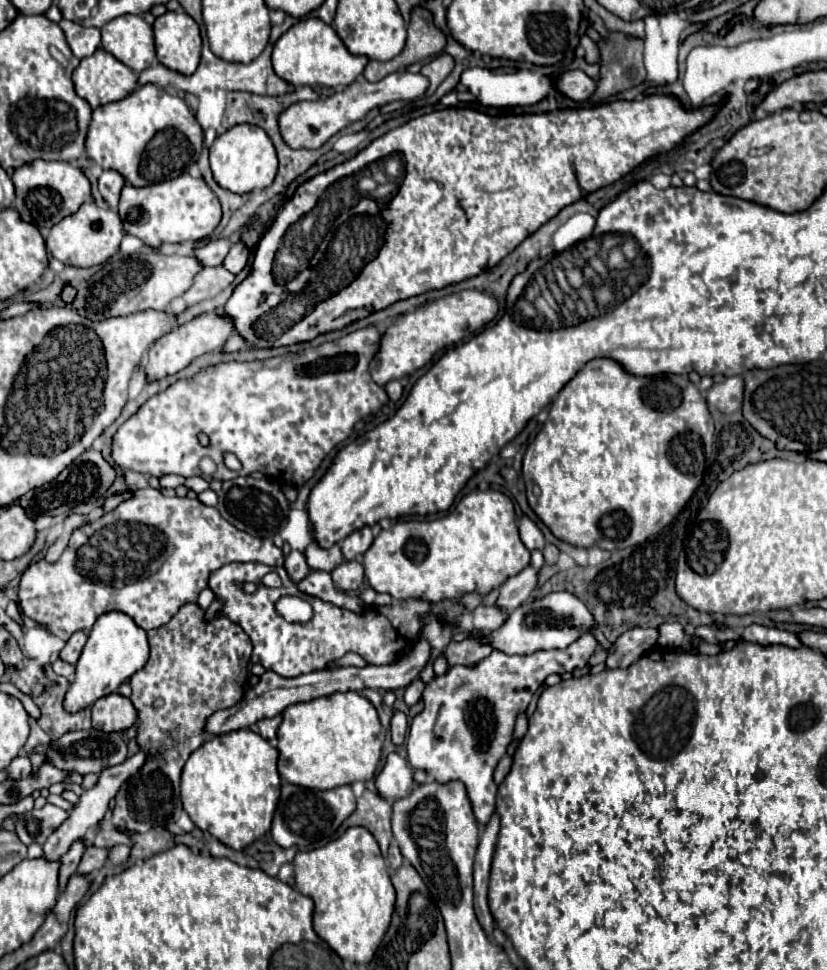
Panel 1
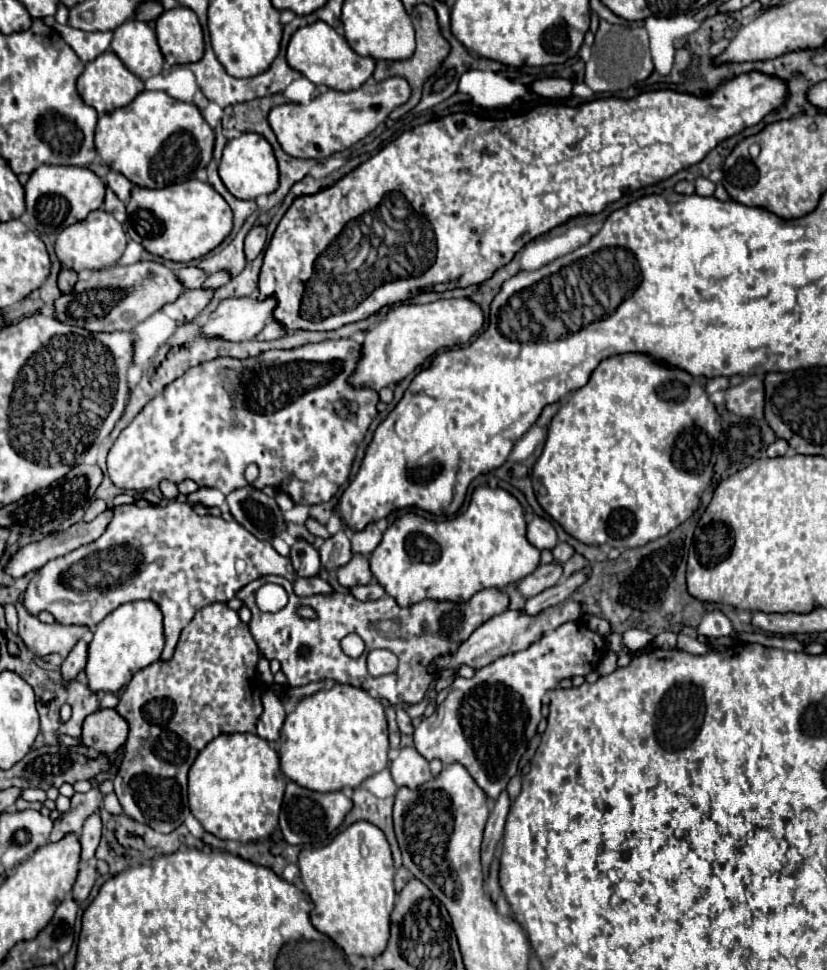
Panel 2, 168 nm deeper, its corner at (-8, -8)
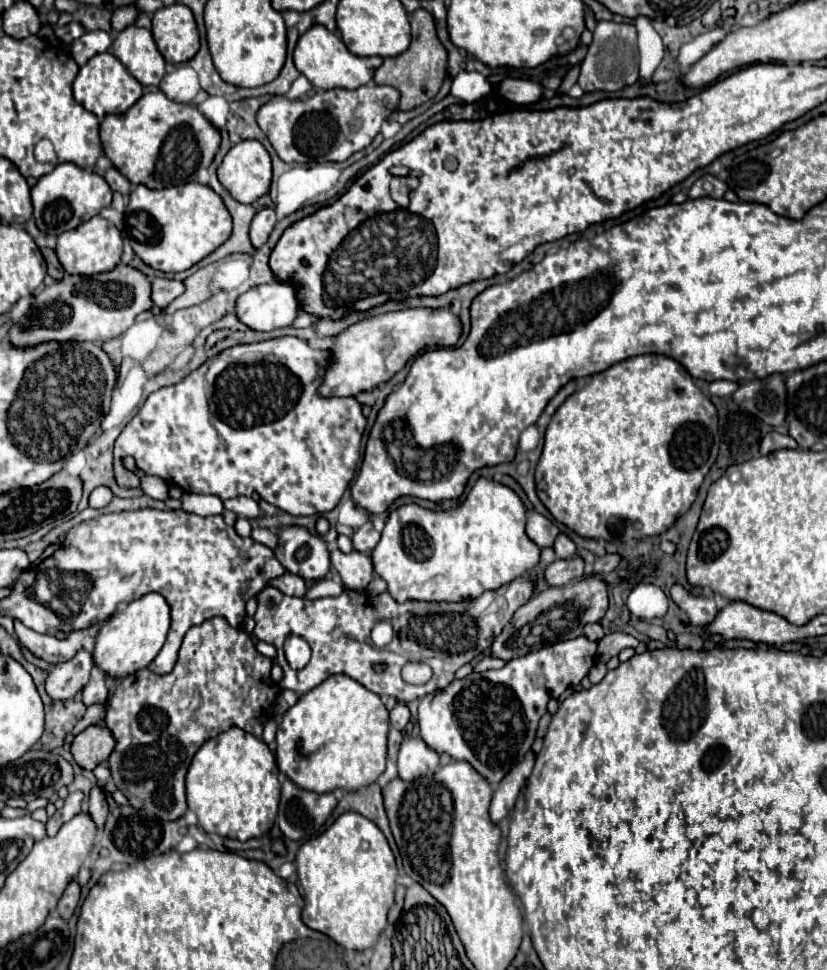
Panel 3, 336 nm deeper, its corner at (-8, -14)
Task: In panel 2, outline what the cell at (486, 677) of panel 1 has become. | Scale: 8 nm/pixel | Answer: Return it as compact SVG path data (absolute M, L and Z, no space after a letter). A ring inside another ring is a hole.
M572 621L546 633L528 649L500 657L486 669L476 669L472 679L458 677L446 691L442 719L436 721L434 715L414 729L416 749L428 761L440 759L444 765L464 765L486 795L496 799L510 777L516 775L520 759L538 729L542 695L566 677L588 675L604 651L604 637L588 629L584 621Z

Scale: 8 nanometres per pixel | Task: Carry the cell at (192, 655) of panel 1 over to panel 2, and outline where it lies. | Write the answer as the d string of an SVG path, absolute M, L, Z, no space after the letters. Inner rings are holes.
M214 603L202 607L186 629L182 629L170 661L156 661L130 679L116 705L116 711L128 723L128 739L124 743L124 759L114 777L114 793L128 817L146 823L160 833L170 833L186 821L190 815L186 775L196 755L208 741L222 733L256 733L256 721L262 713L260 697L266 689L256 669L258 659L260 651L250 635L248 623L244 623L228 605Z

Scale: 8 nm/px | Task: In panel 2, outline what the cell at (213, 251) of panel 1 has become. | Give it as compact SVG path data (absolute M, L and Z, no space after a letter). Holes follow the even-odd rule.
M182 267L178 271L178 281L182 281L182 285L186 289L200 289L202 283L206 281L206 277L208 275L204 271L200 271L198 267Z

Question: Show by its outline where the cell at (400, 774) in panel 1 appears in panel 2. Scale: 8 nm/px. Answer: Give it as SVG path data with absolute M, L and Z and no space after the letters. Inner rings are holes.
M404 747L400 751L400 755L392 761L390 771L392 771L392 777L398 787L406 785L410 789L430 781L430 777L432 777L428 761L414 747Z

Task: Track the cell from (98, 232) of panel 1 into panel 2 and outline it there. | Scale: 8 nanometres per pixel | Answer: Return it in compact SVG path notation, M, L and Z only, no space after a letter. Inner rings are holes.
M96 209L86 219L66 227L58 239L56 239L56 255L60 263L68 269L82 271L82 269L104 269L116 265L116 261L122 257L126 249L128 237L124 227L114 219L112 213L106 213L102 209Z

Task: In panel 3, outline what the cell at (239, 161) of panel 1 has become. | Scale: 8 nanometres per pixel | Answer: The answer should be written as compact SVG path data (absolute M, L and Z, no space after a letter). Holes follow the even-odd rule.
M240 141L218 167L220 183L240 203L254 203L268 193L272 181L270 155L260 141Z

